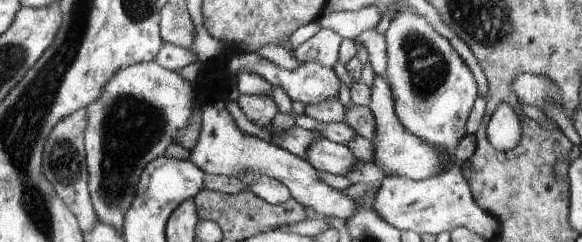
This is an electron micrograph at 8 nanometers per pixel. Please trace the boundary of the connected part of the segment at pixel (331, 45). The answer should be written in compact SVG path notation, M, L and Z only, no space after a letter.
M321 29L313 38L301 44L296 50L291 50L293 56L301 64L320 63L330 70L336 68L338 53L343 38L332 30Z

